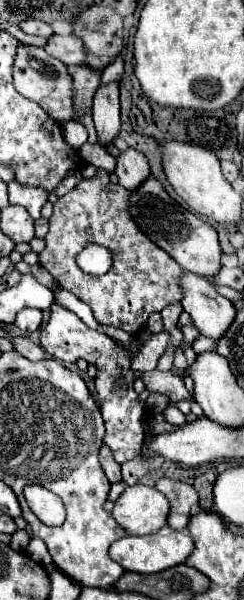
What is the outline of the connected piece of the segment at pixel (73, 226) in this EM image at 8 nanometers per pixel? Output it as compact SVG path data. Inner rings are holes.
M102 168L98 170L96 178L82 180L72 192L64 194L62 198L58 198L54 202L54 214L50 216L50 230L44 238L44 242L46 242L46 248L38 254L38 264L42 268L46 268L62 288L70 290L76 298L86 302L92 308L94 318L100 324L110 324L110 326L122 328L128 334L136 336L146 326L146 320L152 312L160 312L166 304L182 298L180 288L178 288L178 278L182 276L182 268L162 248L156 248L154 242L150 242L138 230L138 226L134 224L134 220L128 212L128 190L124 190L120 184L110 184L108 172ZM88 242L98 242L98 244L110 248L110 252L112 252L112 258L114 258L112 268L100 278L84 274L74 262L74 256Z

